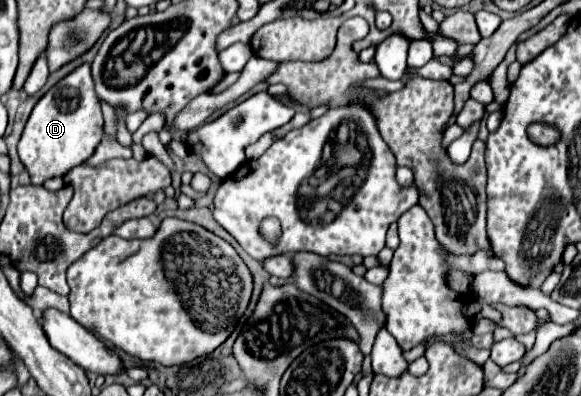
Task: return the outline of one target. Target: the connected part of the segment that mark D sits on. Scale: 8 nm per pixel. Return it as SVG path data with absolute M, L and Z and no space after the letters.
M81 64L63 80L59 80L33 108L23 136L19 140L19 158L31 174L33 184L47 178L65 176L73 166L83 164L103 138L103 112L95 96L89 64Z

